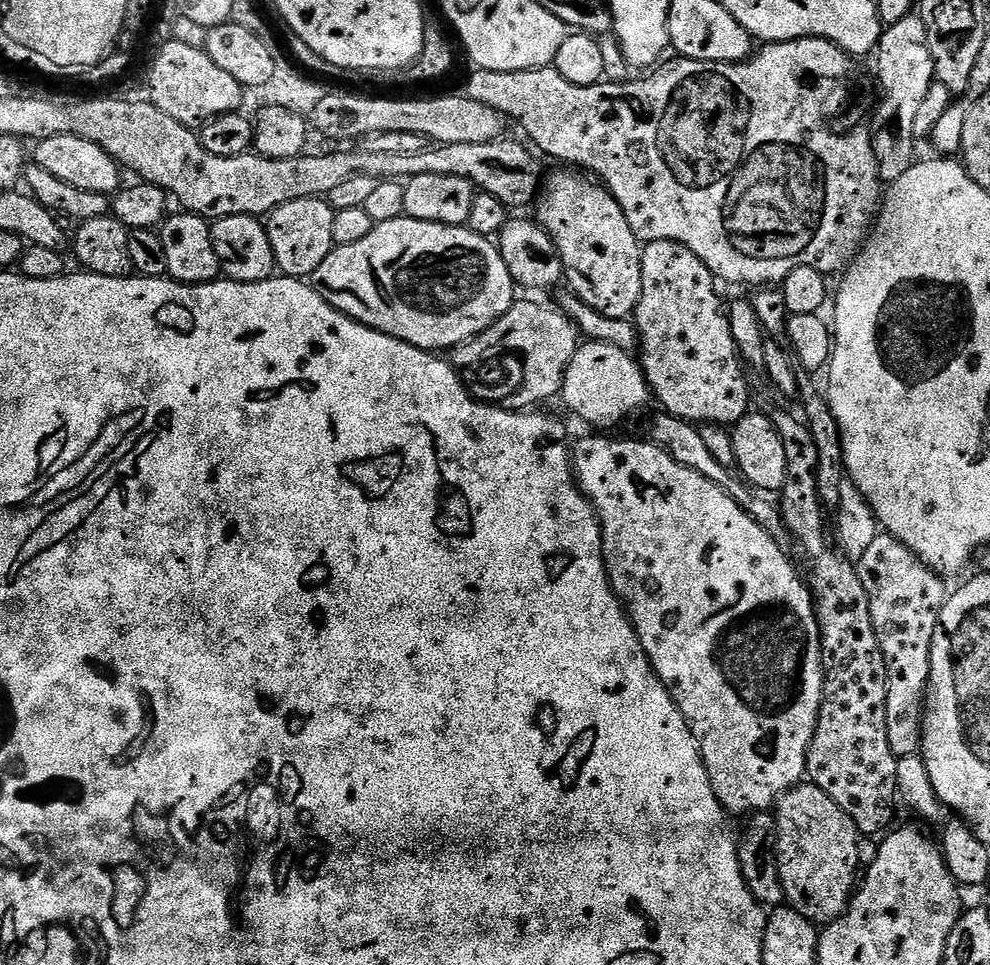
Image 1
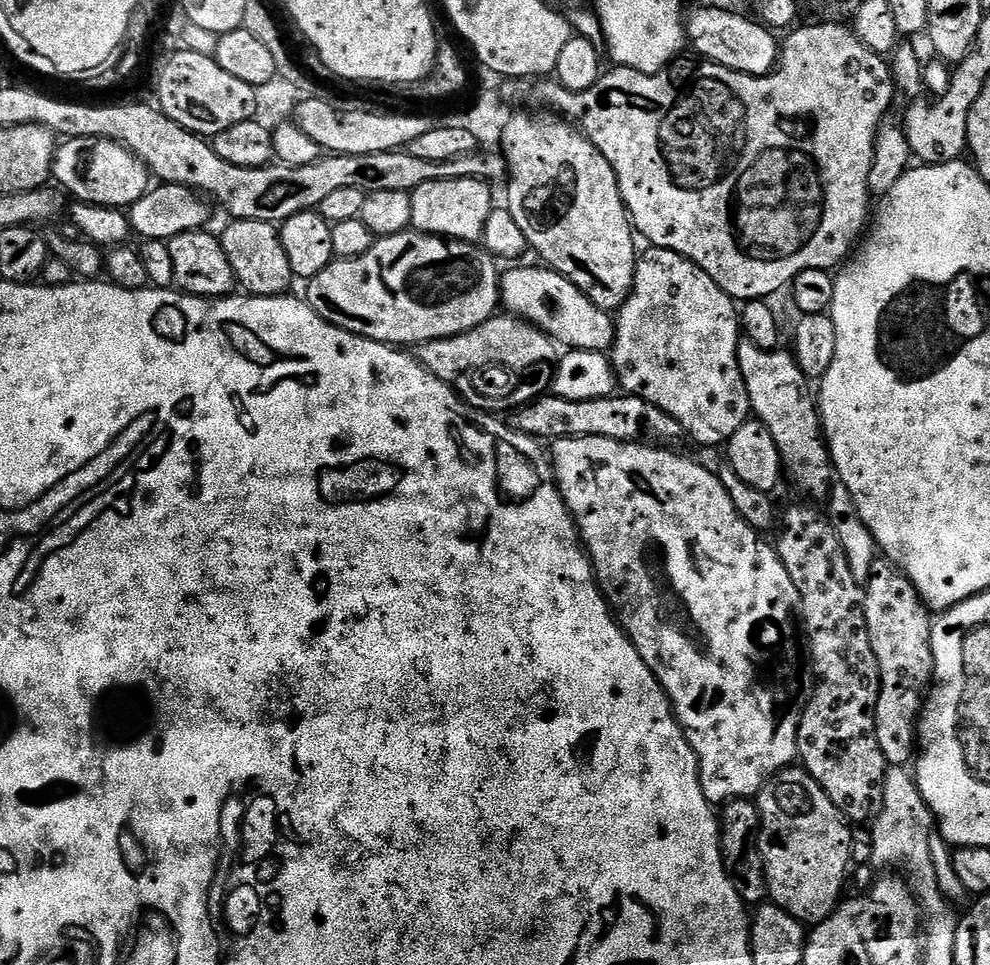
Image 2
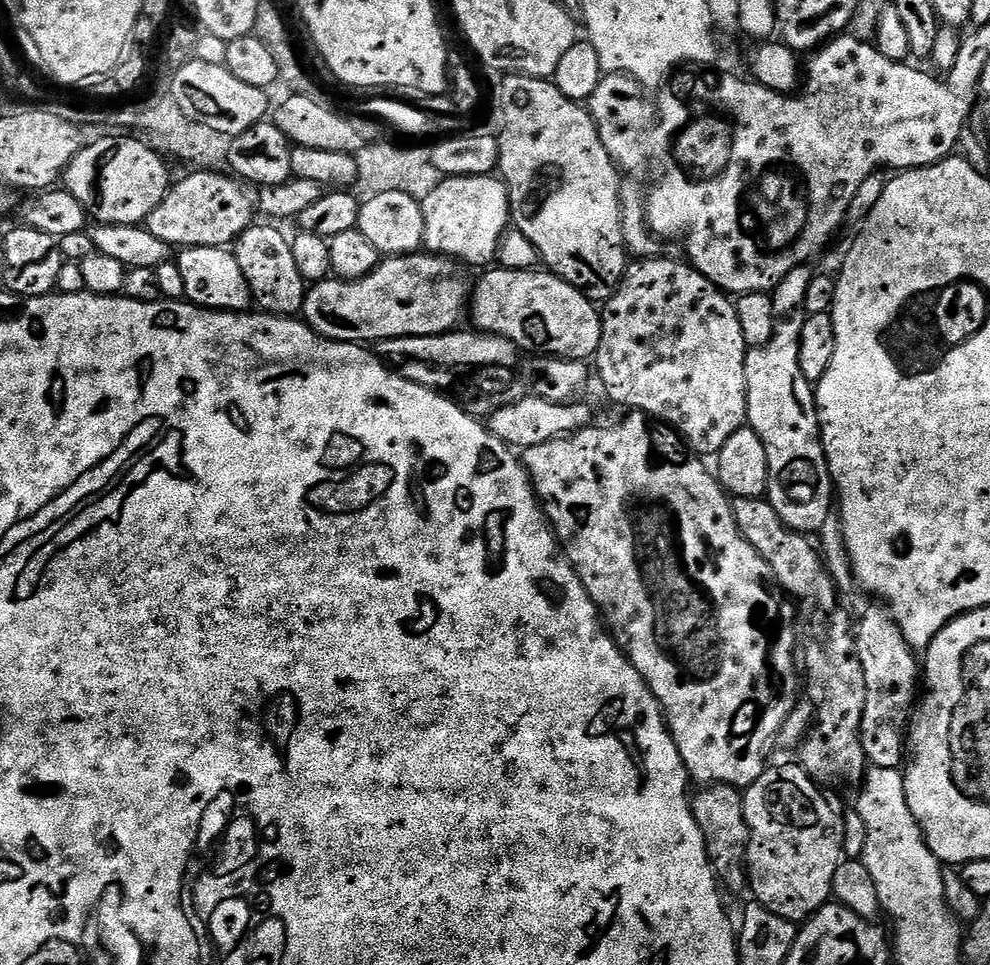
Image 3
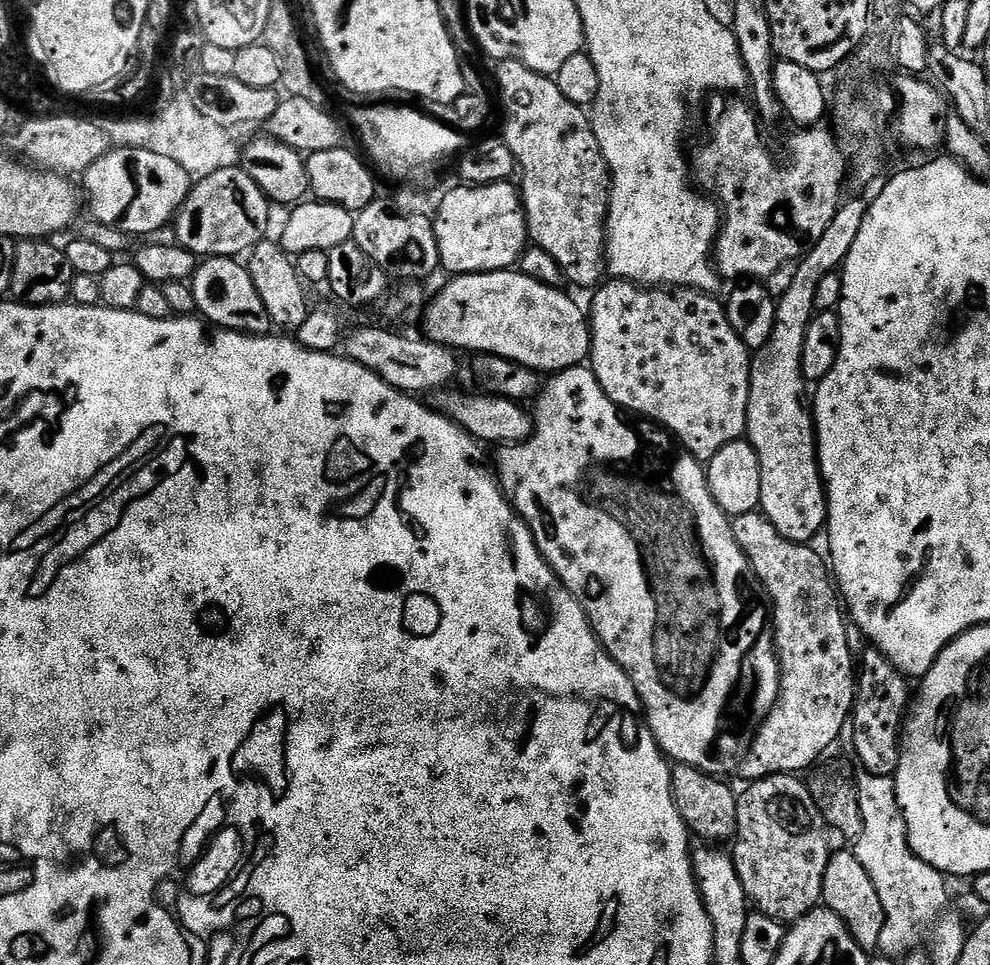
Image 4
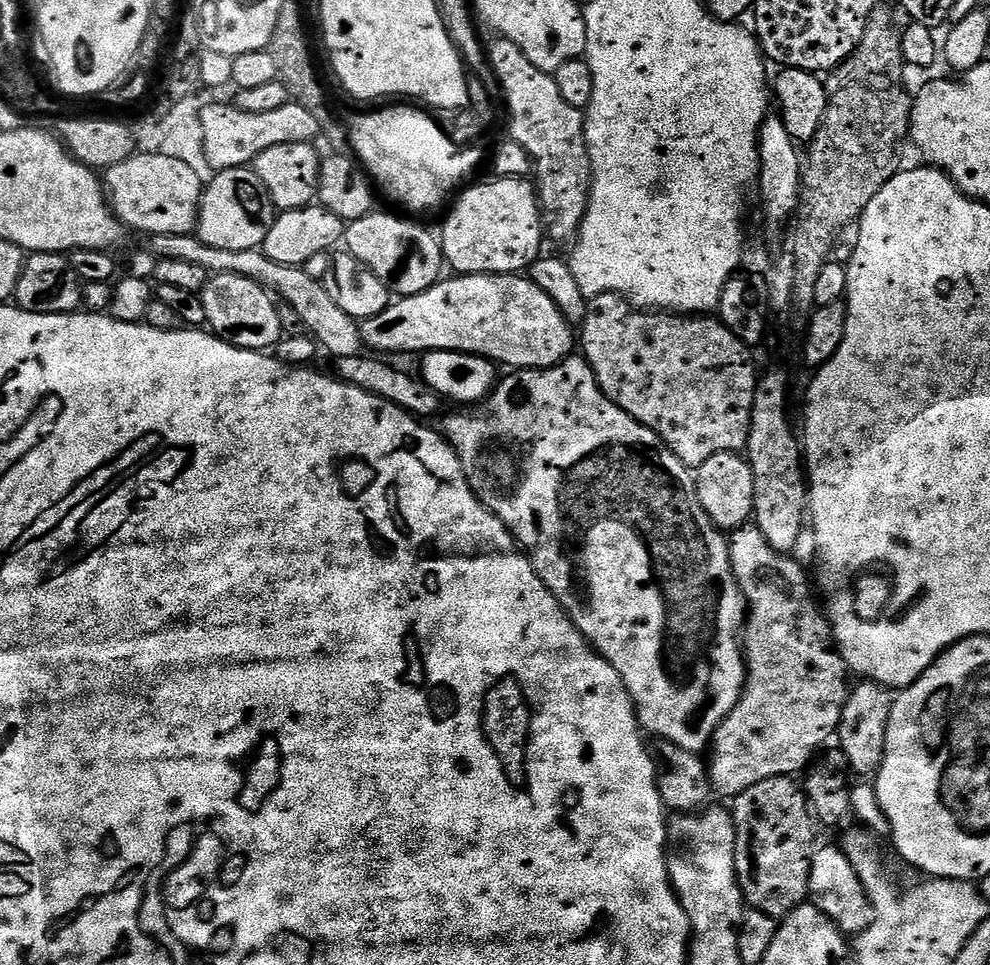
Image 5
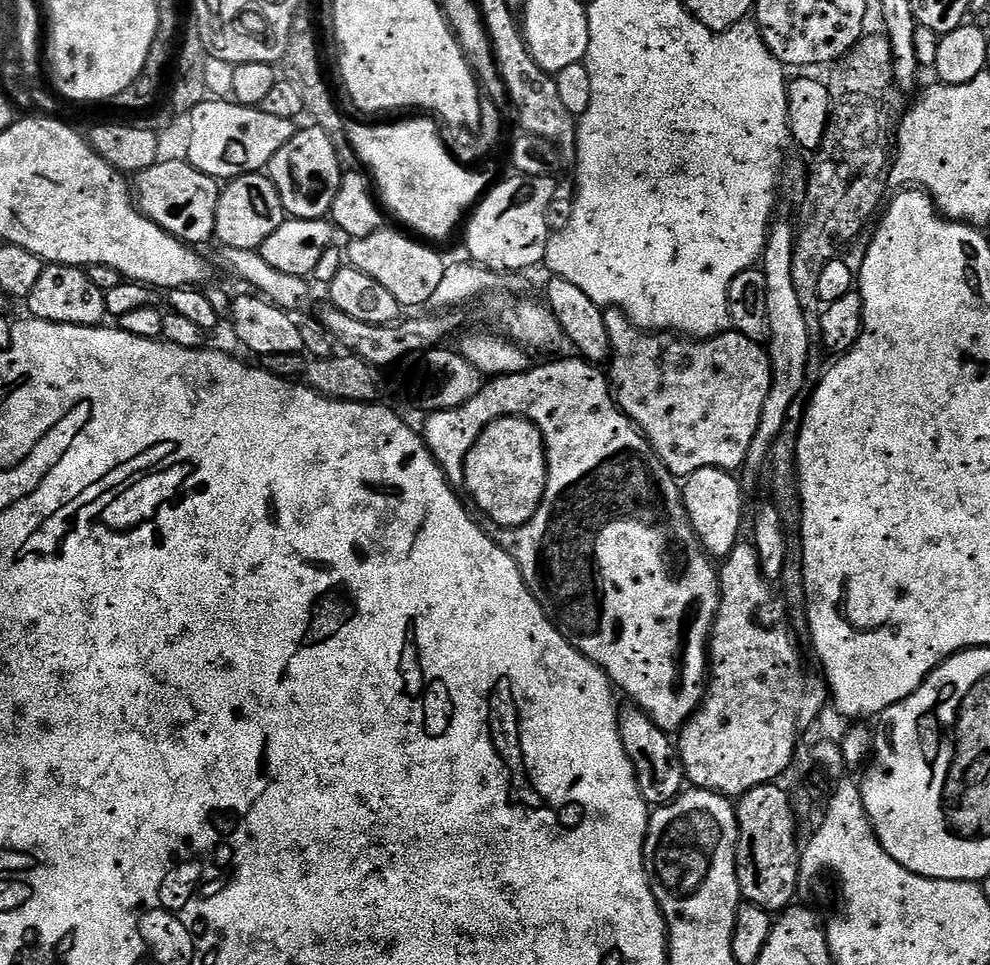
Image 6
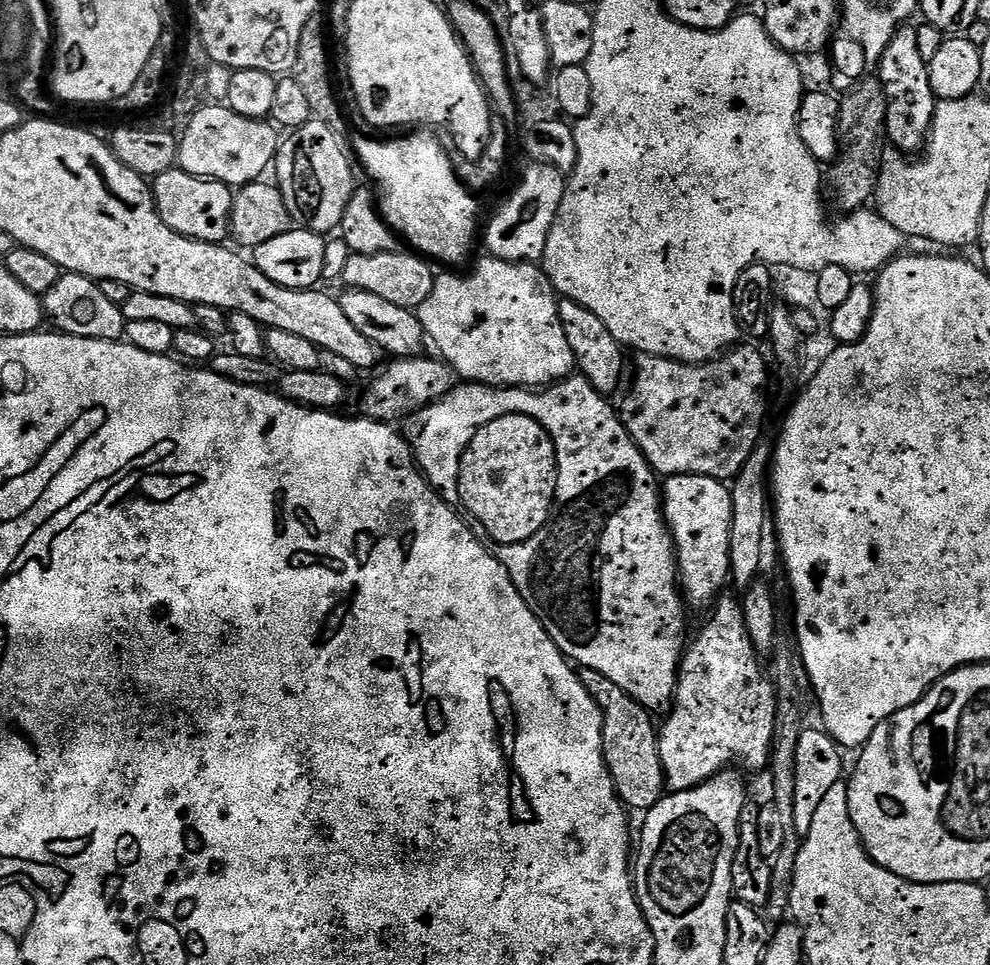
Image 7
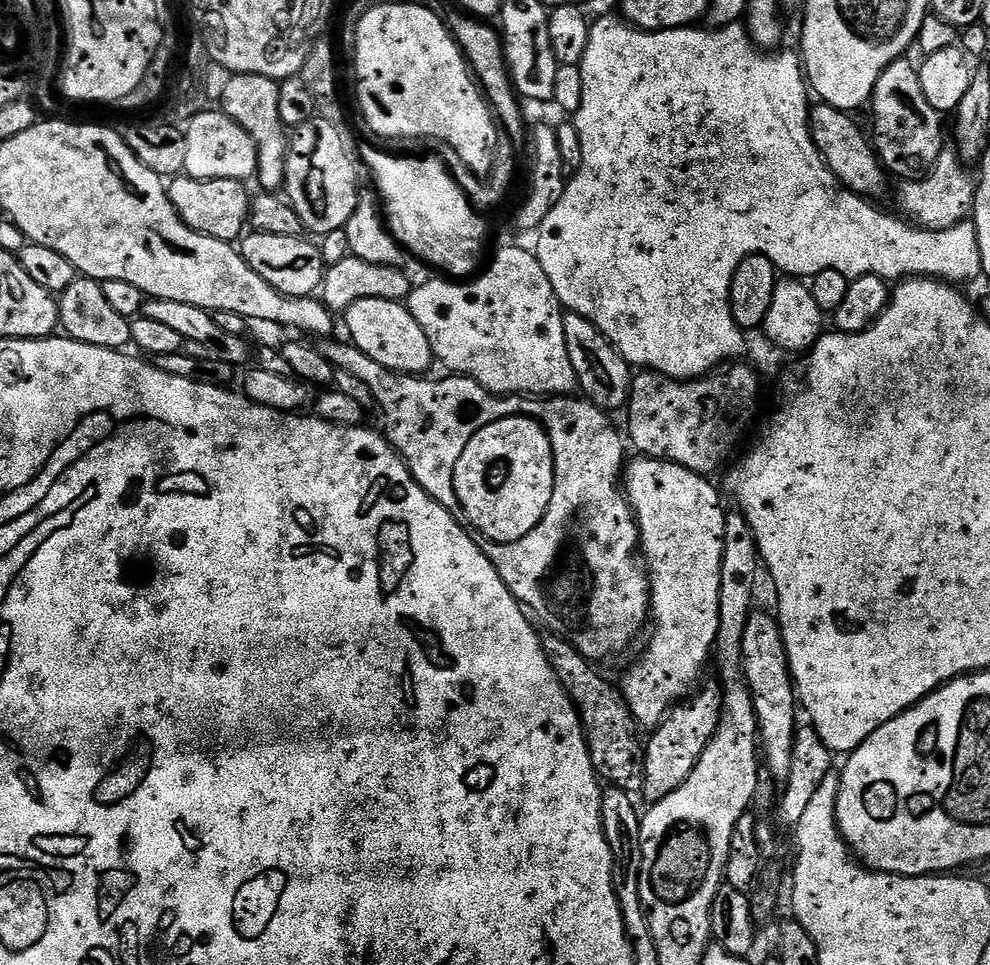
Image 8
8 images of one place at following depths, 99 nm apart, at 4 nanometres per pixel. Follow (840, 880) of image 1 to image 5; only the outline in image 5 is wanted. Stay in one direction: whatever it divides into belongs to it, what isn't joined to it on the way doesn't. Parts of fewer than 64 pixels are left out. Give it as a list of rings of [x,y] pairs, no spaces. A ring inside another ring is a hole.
[[[779,776],[758,786],[750,786],[741,796],[735,797],[731,805],[732,823],[736,826],[736,880],[744,899],[751,907],[757,908],[777,918],[789,916],[799,904],[809,899],[808,883],[810,882],[812,857],[817,847],[817,821],[809,805],[808,797],[795,779]]]

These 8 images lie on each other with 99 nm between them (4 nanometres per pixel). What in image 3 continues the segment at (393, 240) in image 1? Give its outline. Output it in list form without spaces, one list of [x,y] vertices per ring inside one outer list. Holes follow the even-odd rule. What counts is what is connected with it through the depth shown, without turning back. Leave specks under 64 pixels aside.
[[[413,254],[410,256],[389,256],[381,259],[380,265],[370,274],[366,274],[366,278],[358,278],[357,280],[338,280],[335,278],[327,278],[321,280],[320,283],[313,283],[308,289],[308,296],[304,300],[304,310],[302,319],[309,328],[312,328],[318,335],[326,337],[327,340],[337,340],[338,342],[346,342],[347,344],[367,345],[368,340],[371,342],[379,342],[381,340],[389,340],[390,338],[402,338],[403,336],[441,336],[443,332],[453,331],[457,327],[456,324],[460,320],[460,315],[465,315],[466,309],[470,304],[470,297],[474,287],[473,277],[470,275],[469,269],[465,265],[451,260],[448,256],[438,256],[435,254]]]

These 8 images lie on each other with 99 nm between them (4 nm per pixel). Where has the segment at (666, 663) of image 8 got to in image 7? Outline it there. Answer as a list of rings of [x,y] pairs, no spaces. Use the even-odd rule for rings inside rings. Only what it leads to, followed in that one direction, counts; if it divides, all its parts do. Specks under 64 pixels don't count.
[[[670,476],[662,484],[662,511],[664,523],[672,534],[676,549],[678,584],[682,589],[687,607],[711,609],[725,591],[724,583],[730,580],[730,518],[732,517],[732,494],[727,483],[709,476]]]

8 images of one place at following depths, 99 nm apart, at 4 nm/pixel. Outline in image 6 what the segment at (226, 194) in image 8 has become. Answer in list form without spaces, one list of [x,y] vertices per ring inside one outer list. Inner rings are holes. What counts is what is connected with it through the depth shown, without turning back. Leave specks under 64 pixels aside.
[[[160,160],[154,166],[138,173],[134,180],[134,199],[141,212],[154,221],[162,230],[166,230],[171,236],[177,236],[189,246],[201,246],[208,239],[212,240],[216,235],[216,215],[221,185],[213,176],[202,174],[198,169],[189,164],[187,160]]]

